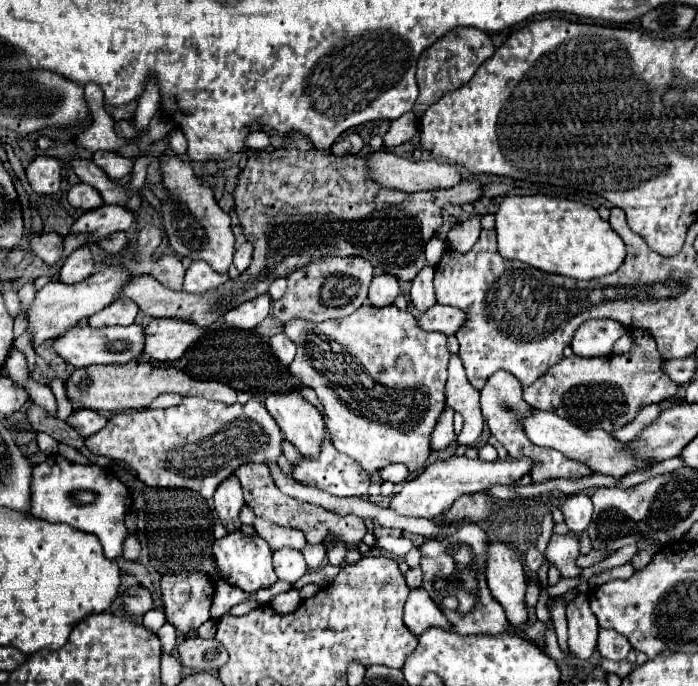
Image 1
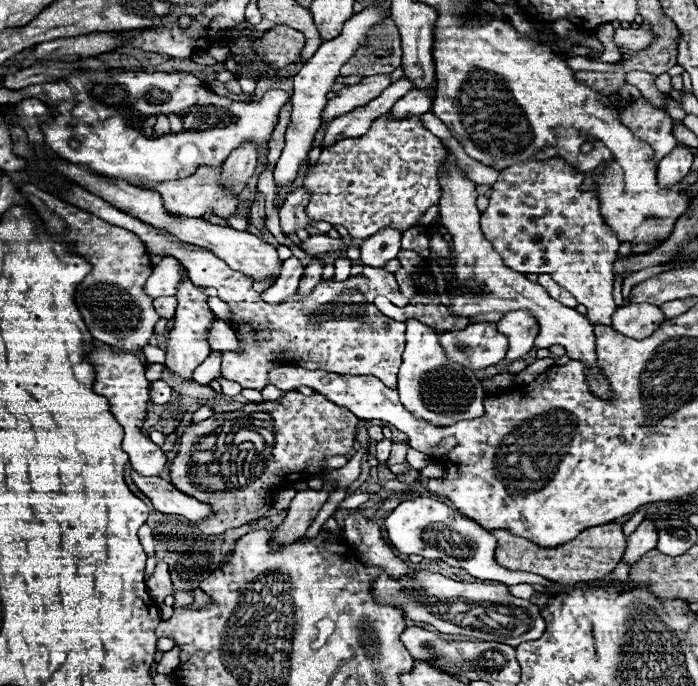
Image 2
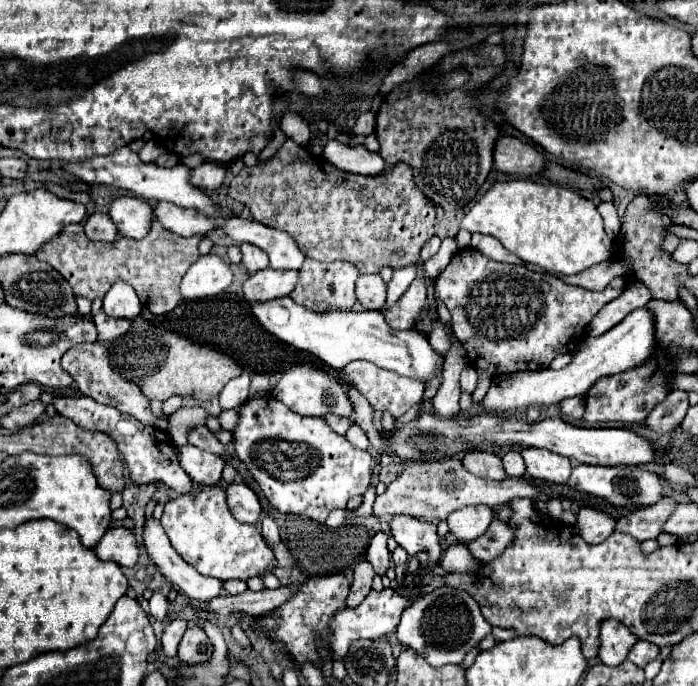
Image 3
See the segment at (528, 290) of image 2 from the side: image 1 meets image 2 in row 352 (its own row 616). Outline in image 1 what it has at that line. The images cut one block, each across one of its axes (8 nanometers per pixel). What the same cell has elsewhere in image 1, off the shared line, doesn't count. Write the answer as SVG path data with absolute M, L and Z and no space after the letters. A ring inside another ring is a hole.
M578 596L574 602L566 608L568 618L568 646L572 656L576 658L590 658L596 652L596 640L598 640L598 620L594 612L588 606L588 600L584 596Z

